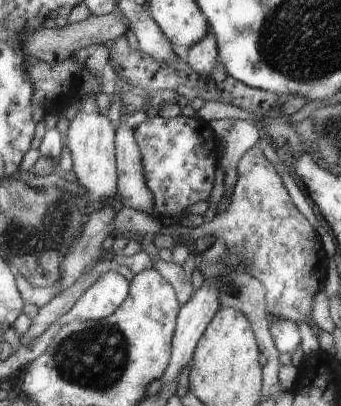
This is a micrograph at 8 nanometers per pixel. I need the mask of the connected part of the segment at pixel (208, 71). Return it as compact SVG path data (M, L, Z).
M210 31L200 42L189 49L186 62L200 77L210 79L213 76L215 67L219 63L219 56L217 40L210 34Z

